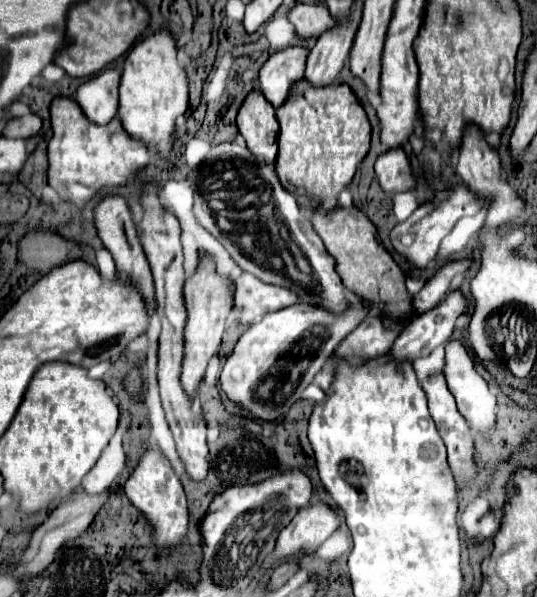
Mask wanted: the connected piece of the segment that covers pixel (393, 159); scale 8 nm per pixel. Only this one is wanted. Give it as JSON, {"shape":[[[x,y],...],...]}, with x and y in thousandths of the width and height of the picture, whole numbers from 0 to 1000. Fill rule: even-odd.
{"shape":[[[747,248],[724,251],[706,261],[698,271],[698,291],[713,322],[724,328],[736,322],[762,322],[777,312],[777,295],[758,258]]]}

